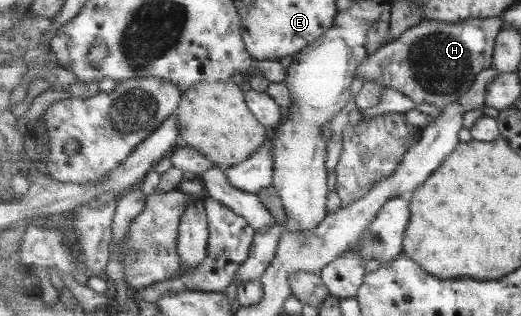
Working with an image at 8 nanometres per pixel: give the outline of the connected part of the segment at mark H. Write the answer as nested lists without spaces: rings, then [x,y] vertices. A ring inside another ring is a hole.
[[[503,16],[495,18],[471,19],[463,22],[443,22],[423,20],[403,36],[395,41],[379,48],[373,56],[369,56],[358,67],[356,79],[363,82],[381,83],[383,87],[397,89],[399,93],[405,93],[417,104],[432,104],[439,111],[443,111],[447,105],[461,100],[463,95],[476,83],[477,76],[487,69],[494,67],[494,49],[497,45],[499,32],[504,29]]]

